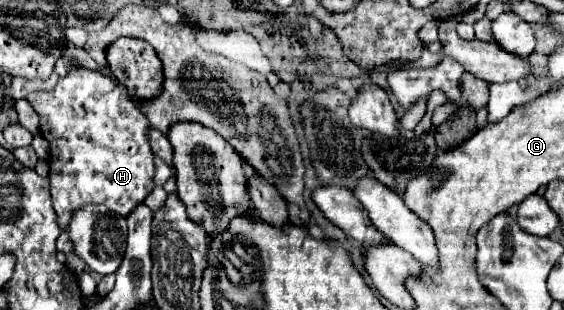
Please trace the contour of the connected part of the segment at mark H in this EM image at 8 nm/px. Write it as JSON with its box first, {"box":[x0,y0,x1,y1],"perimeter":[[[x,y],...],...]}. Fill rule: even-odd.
{"box":[26,68,154,230],"perimeter":[[[86,68],[70,70],[68,76],[58,80],[52,92],[32,92],[26,100],[40,116],[40,132],[50,142],[50,188],[60,230],[68,230],[74,210],[86,204],[104,204],[126,218],[154,190],[154,154],[148,142],[150,122],[110,76]]]}

